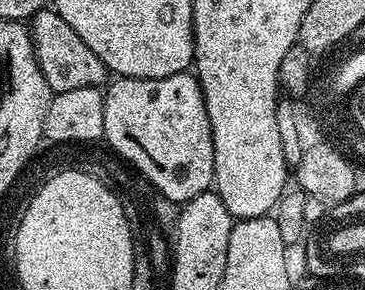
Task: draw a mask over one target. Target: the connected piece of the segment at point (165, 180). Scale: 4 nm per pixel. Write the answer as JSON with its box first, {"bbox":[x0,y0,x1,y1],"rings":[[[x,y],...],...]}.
{"bbox":[102,72,214,201],"rings":[[[193,72],[111,80],[104,89],[102,137],[126,165],[137,170],[170,201],[191,201],[214,184],[212,127],[202,88]]]}

